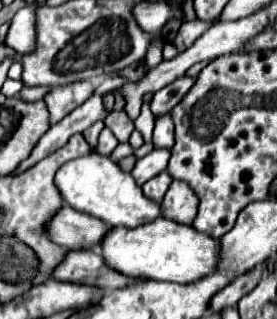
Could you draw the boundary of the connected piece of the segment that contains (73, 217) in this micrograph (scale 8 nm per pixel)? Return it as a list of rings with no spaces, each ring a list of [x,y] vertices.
[[[65,205],[49,225],[51,241],[63,245],[65,249],[97,249],[107,235],[109,227],[97,217],[79,213]]]

